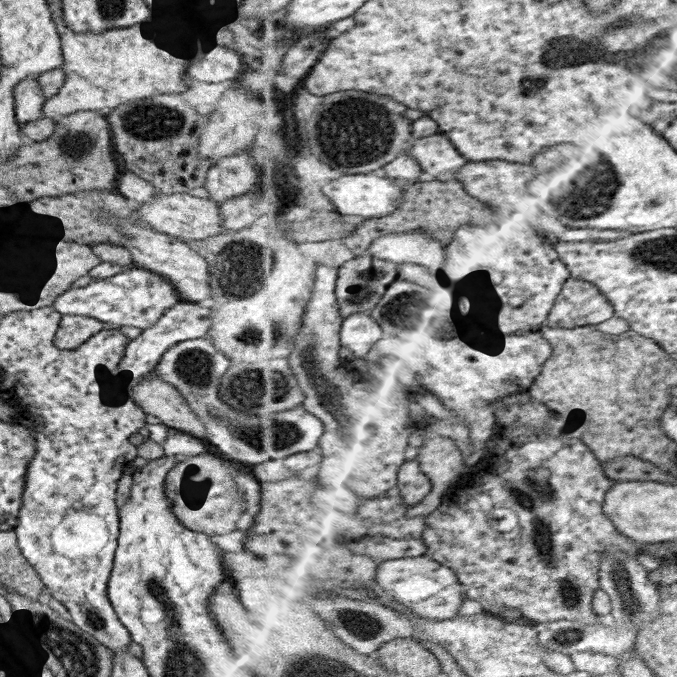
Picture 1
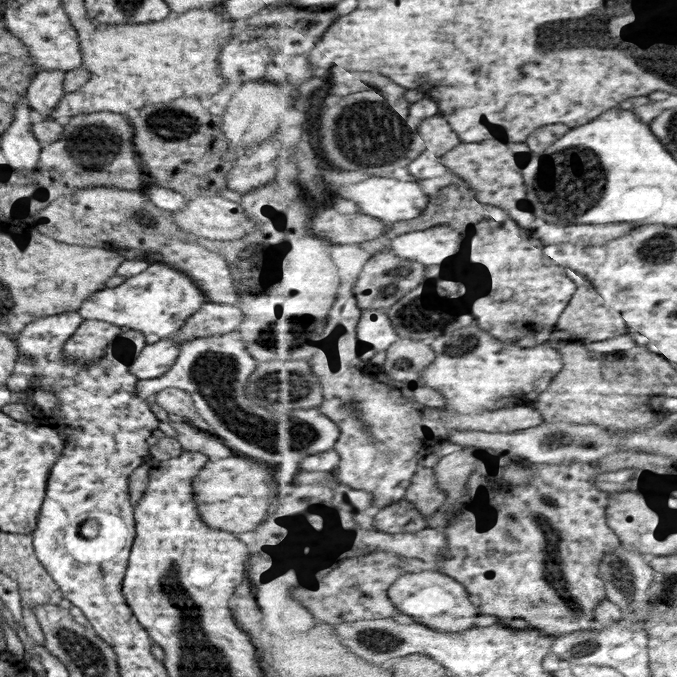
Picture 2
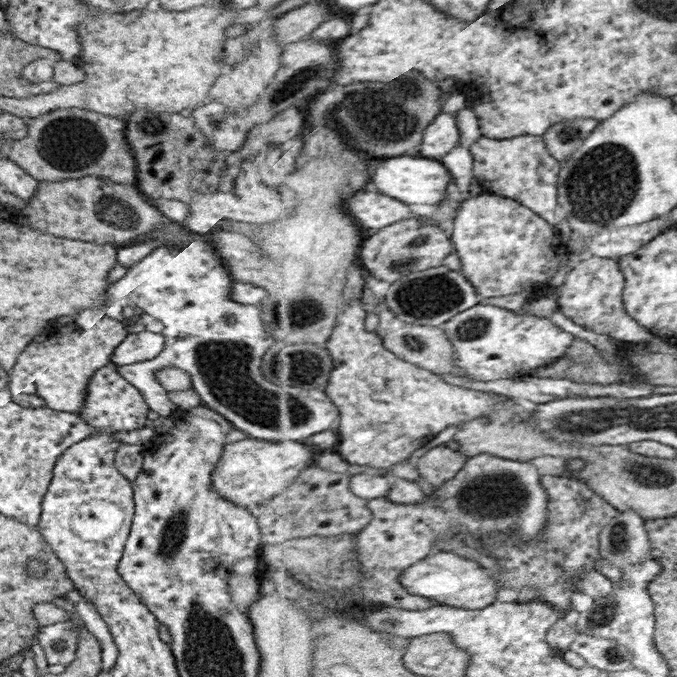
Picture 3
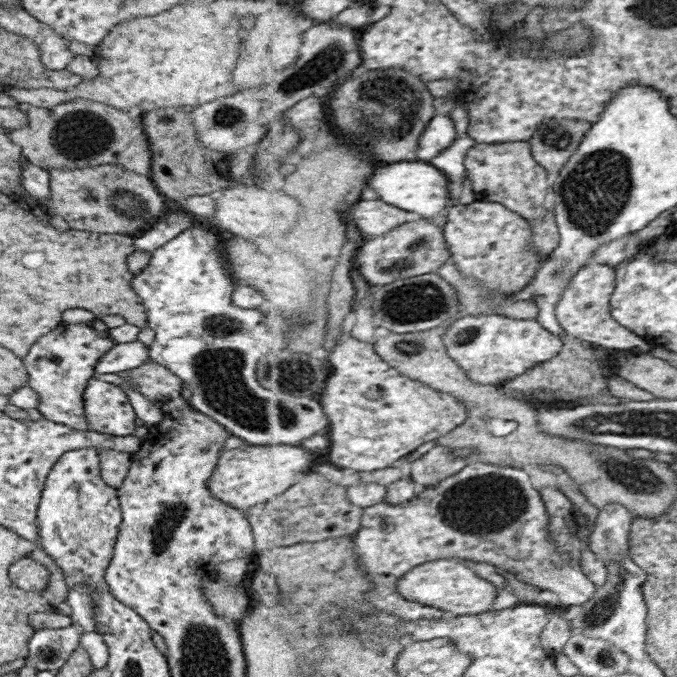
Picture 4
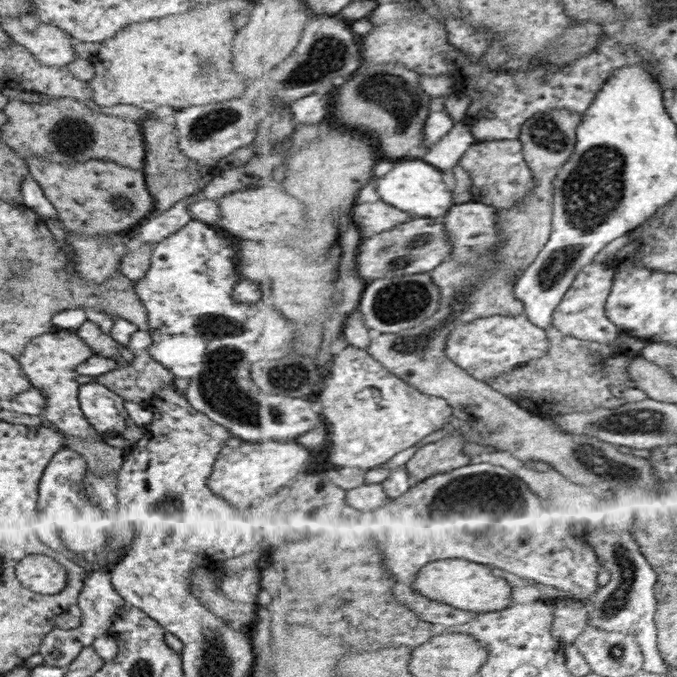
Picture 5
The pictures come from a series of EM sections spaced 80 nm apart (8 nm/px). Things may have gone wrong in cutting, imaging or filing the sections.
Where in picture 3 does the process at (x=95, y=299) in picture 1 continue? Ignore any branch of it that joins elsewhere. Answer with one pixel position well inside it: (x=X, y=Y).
(x=219, y=342)

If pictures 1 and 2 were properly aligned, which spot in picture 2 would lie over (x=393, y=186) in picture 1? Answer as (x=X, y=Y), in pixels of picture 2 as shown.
(x=409, y=188)

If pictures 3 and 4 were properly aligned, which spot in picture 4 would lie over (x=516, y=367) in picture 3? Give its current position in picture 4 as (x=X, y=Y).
(x=505, y=375)

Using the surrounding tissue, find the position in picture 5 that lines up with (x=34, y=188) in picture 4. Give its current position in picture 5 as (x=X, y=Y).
(x=26, y=189)

